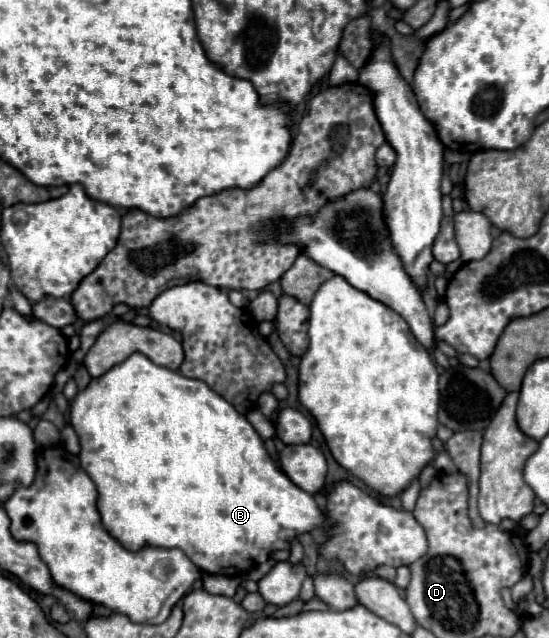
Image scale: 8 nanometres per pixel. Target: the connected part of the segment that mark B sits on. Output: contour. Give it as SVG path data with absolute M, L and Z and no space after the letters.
M132 354L124 362L110 368L104 376L94 378L86 390L78 392L76 398L72 400L72 406L70 406L70 422L80 438L82 468L90 474L92 482L96 484L96 490L98 490L98 510L102 516L102 524L130 552L142 550L144 546L180 548L200 570L204 570L208 574L240 576L240 574L264 564L272 552L288 550L290 540L294 540L296 536L300 536L304 532L314 530L316 526L320 526L324 522L324 516L322 516L320 508L316 506L314 498L310 494L306 494L304 490L300 490L298 486L294 486L290 482L290 478L282 470L278 470L278 466L274 464L274 460L266 452L262 438L258 436L254 426L246 420L246 416L242 416L228 400L224 400L220 394L216 394L206 382L196 380L196 378L186 378L174 370L166 370L166 368L150 362L150 358L146 358L144 354Z

